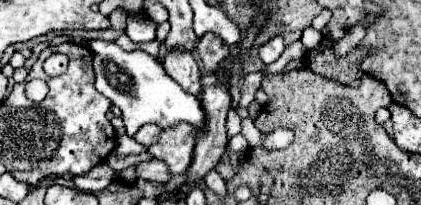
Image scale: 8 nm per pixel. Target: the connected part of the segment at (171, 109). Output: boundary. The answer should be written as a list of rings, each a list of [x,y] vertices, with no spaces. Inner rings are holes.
[[[92,39],[88,43],[88,49],[92,51],[96,75],[94,87],[122,111],[122,121],[130,137],[134,137],[136,131],[146,123],[156,123],[162,129],[168,129],[180,121],[186,121],[198,131],[202,131],[204,111],[200,101],[194,95],[186,93],[174,79],[170,79],[170,75],[166,75],[162,63],[156,57],[140,49],[122,51],[116,43],[104,39]]]

